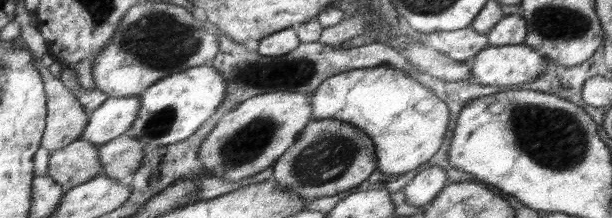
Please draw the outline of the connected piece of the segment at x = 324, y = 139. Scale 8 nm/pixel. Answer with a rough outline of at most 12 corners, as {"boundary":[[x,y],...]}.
{"boundary":[[313,119],[272,165],[310,202],[353,191],[377,169],[374,141]]}

